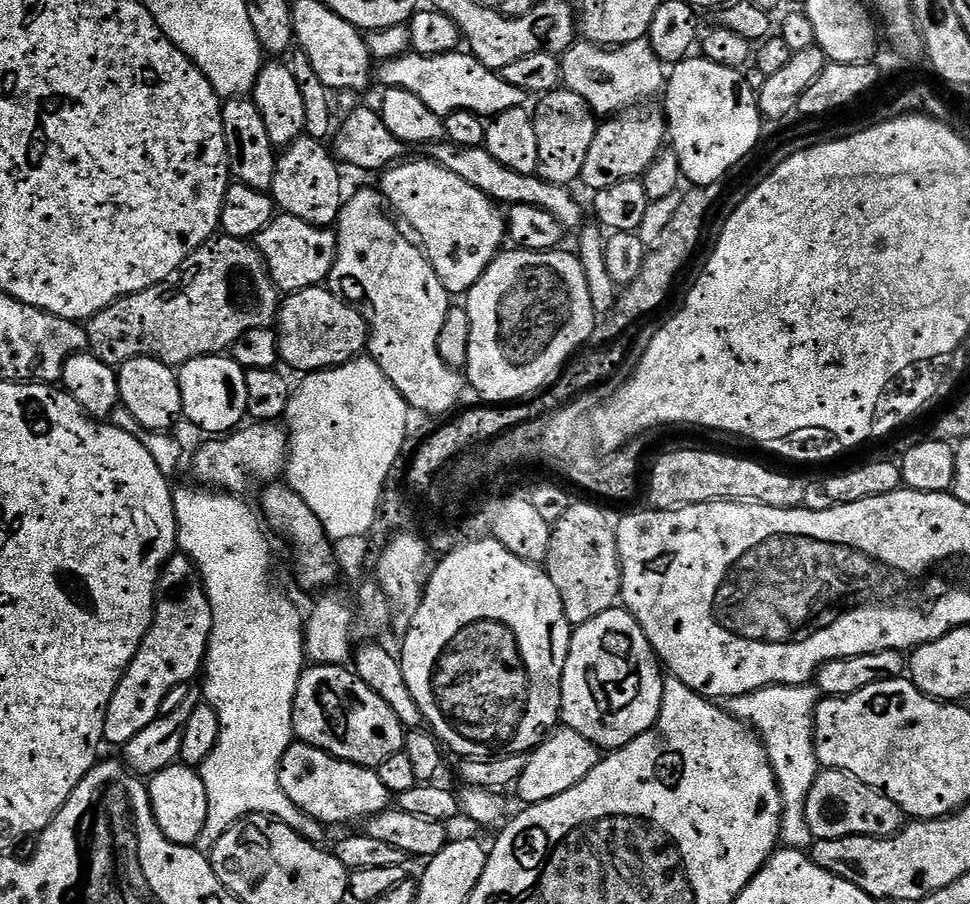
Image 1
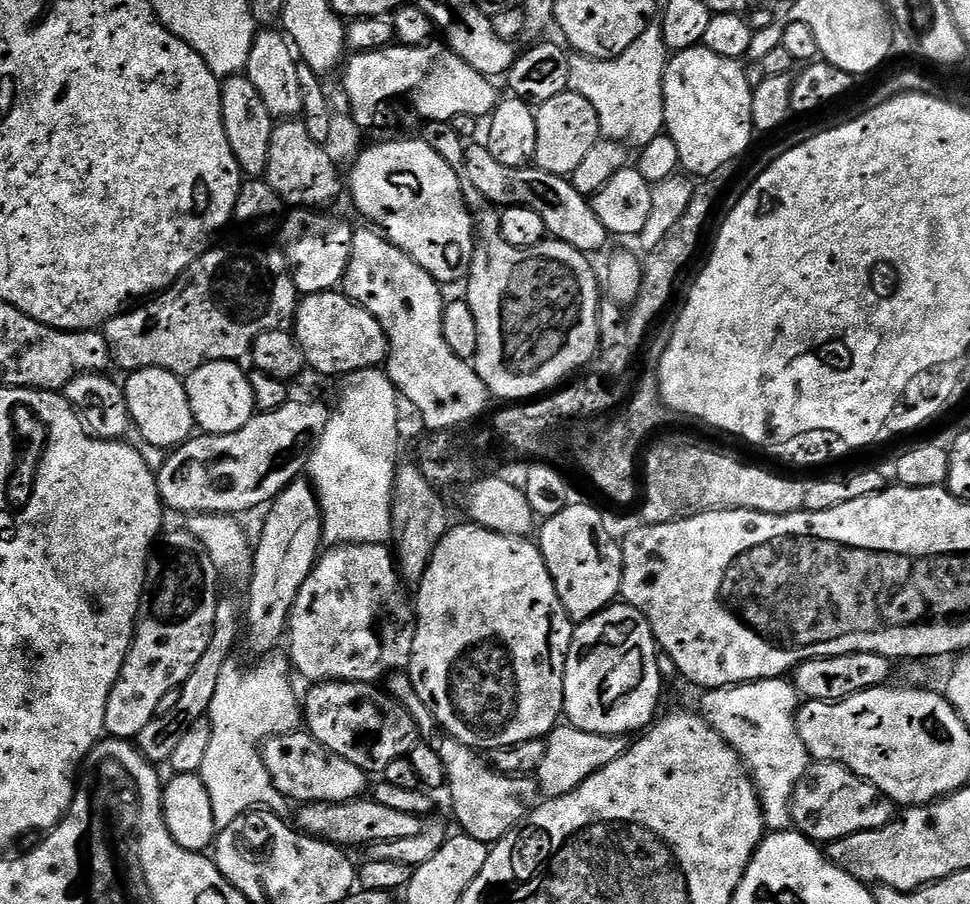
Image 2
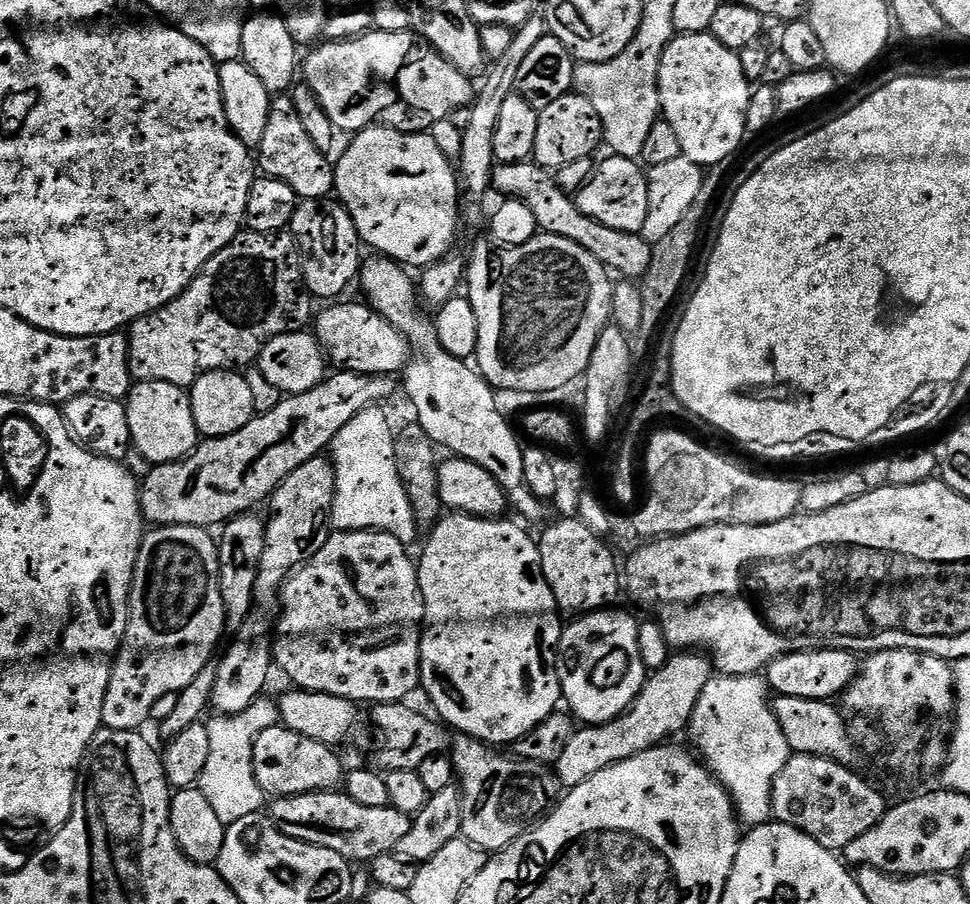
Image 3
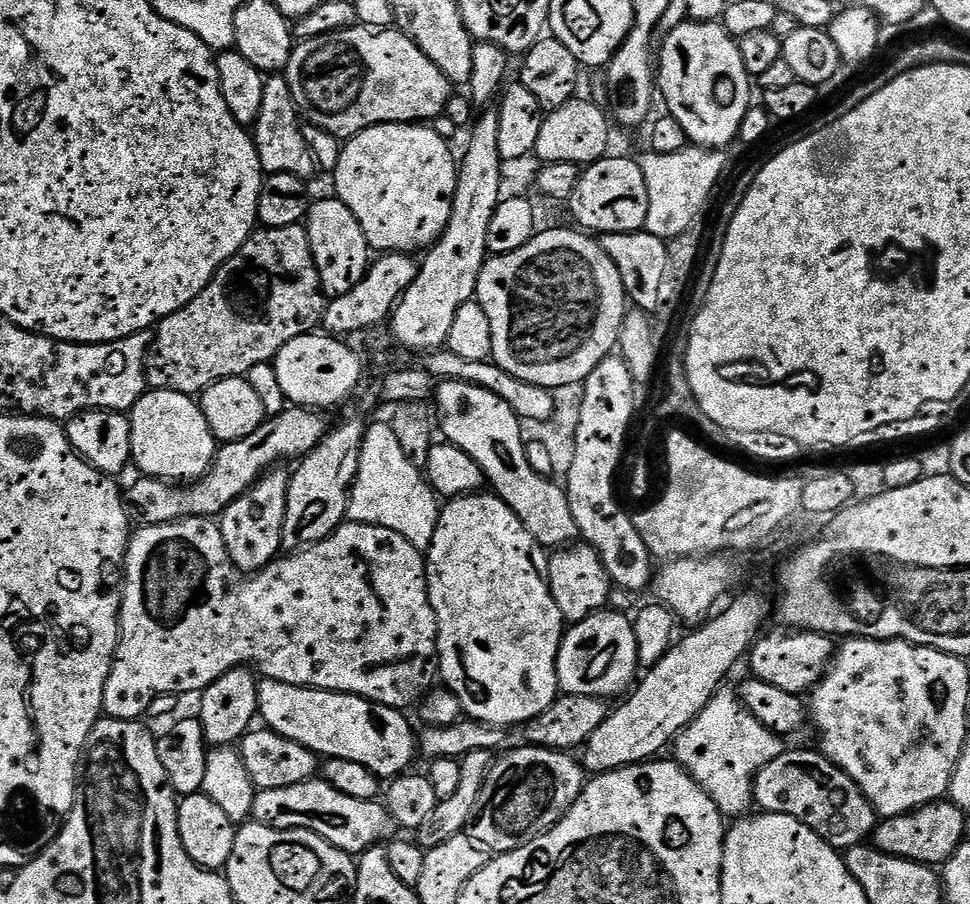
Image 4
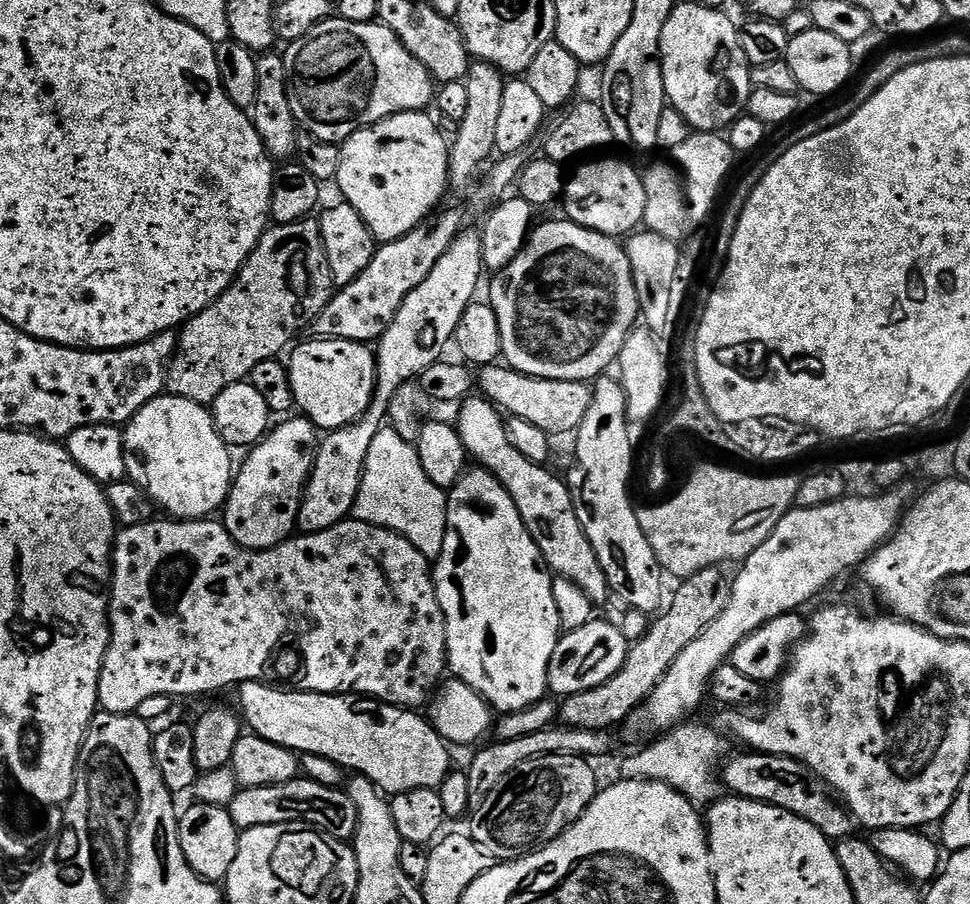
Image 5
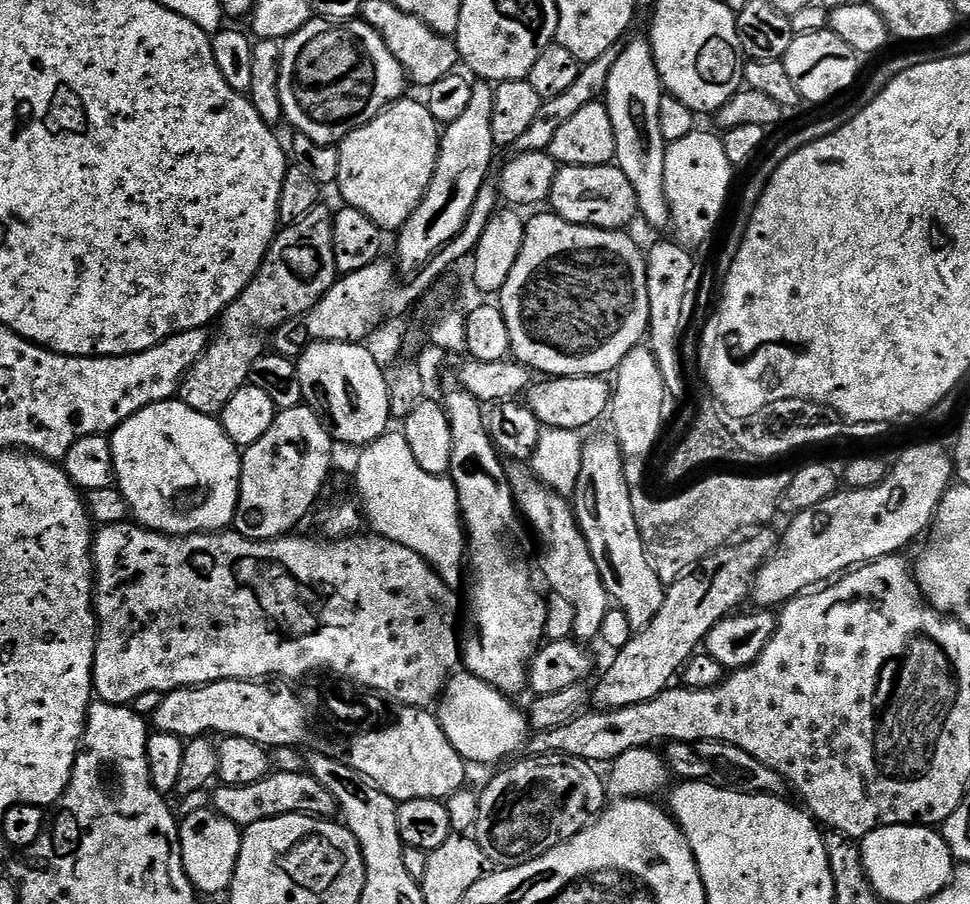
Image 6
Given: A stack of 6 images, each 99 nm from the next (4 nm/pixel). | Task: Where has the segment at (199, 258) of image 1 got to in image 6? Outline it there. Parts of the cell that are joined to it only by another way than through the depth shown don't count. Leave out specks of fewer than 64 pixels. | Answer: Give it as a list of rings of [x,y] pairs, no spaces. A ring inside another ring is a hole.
[[[315,208],[302,222],[281,227],[272,240],[264,264],[250,286],[218,321],[220,337],[213,339],[202,358],[184,378],[178,398],[198,414],[219,417],[220,411],[248,383],[250,366],[265,355],[263,332],[275,333],[286,322],[300,320],[336,284],[333,209]]]

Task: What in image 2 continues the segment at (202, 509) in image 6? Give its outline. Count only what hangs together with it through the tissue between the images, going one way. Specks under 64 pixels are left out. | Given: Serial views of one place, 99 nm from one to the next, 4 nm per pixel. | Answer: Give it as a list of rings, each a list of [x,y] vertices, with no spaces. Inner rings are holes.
[[[147,368],[127,373],[122,387],[128,412],[138,436],[163,450],[175,450],[193,435],[196,419],[190,410],[190,398],[184,389],[184,380],[170,370]]]

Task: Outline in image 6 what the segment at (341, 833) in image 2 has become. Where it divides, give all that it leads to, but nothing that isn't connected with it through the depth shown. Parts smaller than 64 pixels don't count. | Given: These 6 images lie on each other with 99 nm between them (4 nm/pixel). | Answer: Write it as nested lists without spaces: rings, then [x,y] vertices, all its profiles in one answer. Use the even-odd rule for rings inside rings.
[[[273,771],[250,786],[225,784],[217,789],[216,793],[214,791],[211,793],[211,807],[219,816],[234,822],[241,830],[249,828],[254,822],[262,822],[286,814],[319,816],[321,820],[331,820],[338,812],[334,794],[330,794],[313,776],[307,774]]]

